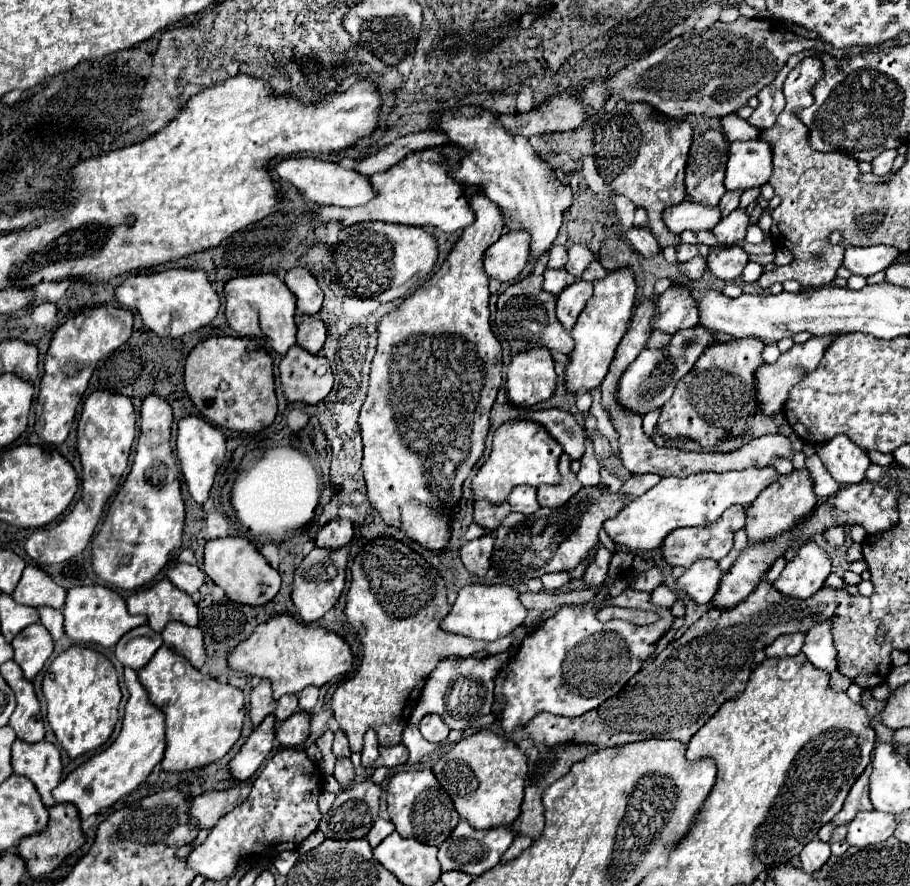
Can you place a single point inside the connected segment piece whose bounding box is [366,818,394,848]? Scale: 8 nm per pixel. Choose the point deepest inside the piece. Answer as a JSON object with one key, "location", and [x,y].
{"location":[381,829]}

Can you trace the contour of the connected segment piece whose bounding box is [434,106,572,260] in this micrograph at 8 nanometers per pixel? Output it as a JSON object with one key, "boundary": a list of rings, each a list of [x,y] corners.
{"boundary":[[[462,106],[438,118],[434,130],[442,130],[452,140],[452,146],[468,150],[468,156],[464,156],[460,166],[452,170],[452,176],[462,184],[482,186],[484,194],[502,210],[506,230],[526,230],[532,236],[530,260],[538,260],[552,248],[564,212],[572,206],[572,190],[556,180],[554,170],[540,160],[526,138],[508,134],[496,118],[496,112],[478,106]]]}

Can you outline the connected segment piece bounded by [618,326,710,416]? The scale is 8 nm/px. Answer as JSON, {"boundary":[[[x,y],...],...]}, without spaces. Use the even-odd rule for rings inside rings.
{"boundary":[[[694,326],[688,330],[678,330],[666,348],[642,352],[638,360],[634,360],[634,364],[630,364],[630,368],[622,374],[618,390],[620,404],[642,416],[654,408],[662,408],[662,404],[670,400],[676,382],[682,376],[686,376],[686,372],[690,372],[690,368],[694,366],[698,356],[708,348],[708,344],[710,344],[710,332],[702,326]]]}

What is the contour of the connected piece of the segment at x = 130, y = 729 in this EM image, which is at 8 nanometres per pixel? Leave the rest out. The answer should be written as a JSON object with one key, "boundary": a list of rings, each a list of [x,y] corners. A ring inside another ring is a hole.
{"boundary":[[[124,668],[124,684],[130,698],[126,702],[124,722],[118,738],[104,752],[94,754],[88,762],[70,772],[52,792],[56,802],[74,804],[82,820],[110,808],[122,796],[134,792],[140,784],[144,784],[144,780],[164,756],[164,712],[150,702],[148,692],[132,668]]]}

